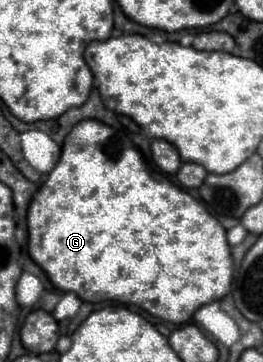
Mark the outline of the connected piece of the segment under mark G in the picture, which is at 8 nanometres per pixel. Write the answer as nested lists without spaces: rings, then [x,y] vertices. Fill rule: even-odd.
[[[85,119],[85,121],[77,123],[71,129],[71,133],[65,137],[63,153],[61,153],[61,159],[59,159],[57,167],[47,175],[45,183],[35,193],[35,197],[29,205],[29,217],[27,217],[29,255],[39,267],[43,267],[47,271],[51,283],[59,291],[73,291],[77,297],[81,297],[83,301],[89,303],[112,301],[121,305],[135,305],[149,311],[151,315],[155,315],[163,321],[171,321],[171,323],[177,323],[177,325],[189,323],[193,313],[201,305],[207,305],[211,301],[219,301],[231,289],[233,259],[229,263],[229,243],[227,243],[227,237],[225,237],[225,229],[221,227],[221,223],[217,218],[207,211],[203,203],[195,199],[193,195],[189,195],[188,191],[177,187],[175,183],[171,183],[165,177],[151,175],[145,161],[143,161],[143,157],[141,157],[141,153],[129,141],[131,139],[123,131],[117,131],[117,129],[105,125],[97,119]]]

